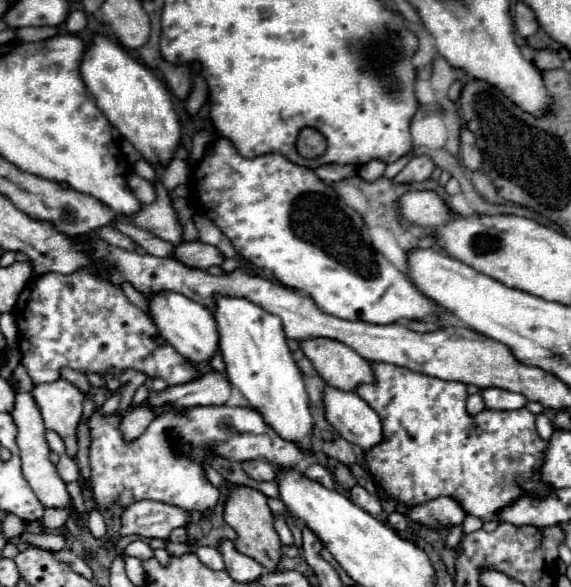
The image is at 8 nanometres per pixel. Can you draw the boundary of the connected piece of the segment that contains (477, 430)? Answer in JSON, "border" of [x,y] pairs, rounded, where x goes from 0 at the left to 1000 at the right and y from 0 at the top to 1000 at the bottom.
{"border":[[[651,615],[648,625],[658,649],[648,656],[627,656],[623,670],[662,704],[673,744],[662,758],[655,758],[655,765],[637,768],[637,785],[680,847],[722,864],[781,843],[799,850],[813,864],[816,877],[830,877],[844,888],[865,888],[876,881],[879,867],[893,864],[914,843],[956,847],[967,840],[967,830],[946,816],[960,751],[946,748],[939,738],[935,707],[925,697],[848,697],[837,707],[823,707],[816,700],[820,670],[813,652],[778,649],[665,615]]]}

